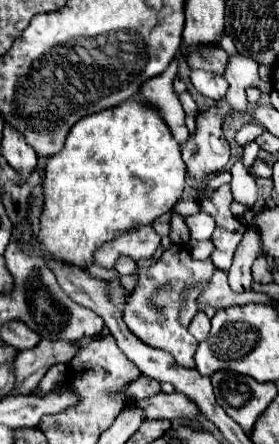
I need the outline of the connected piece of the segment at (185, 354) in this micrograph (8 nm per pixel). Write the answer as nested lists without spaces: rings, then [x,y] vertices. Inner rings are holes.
[[[171,244],[163,254],[157,258],[155,264],[149,268],[137,268],[139,282],[133,290],[133,298],[129,298],[129,306],[123,310],[123,320],[127,328],[145,344],[167,350],[179,366],[183,368],[195,368],[193,354],[199,346],[199,342],[189,334],[189,322],[197,314],[197,296],[203,292],[205,284],[209,284],[213,274],[211,260],[195,260],[185,244]],[[153,292],[157,294],[157,300],[161,302],[159,308],[149,306],[149,298],[153,298]],[[187,292],[187,298],[181,302],[181,294]]]

